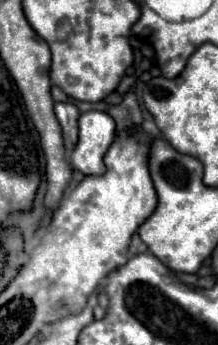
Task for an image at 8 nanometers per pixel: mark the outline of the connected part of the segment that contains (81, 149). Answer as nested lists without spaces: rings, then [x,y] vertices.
[[[83,112],[79,116],[79,142],[71,154],[73,166],[83,174],[103,174],[103,156],[113,140],[115,120],[107,112]]]

